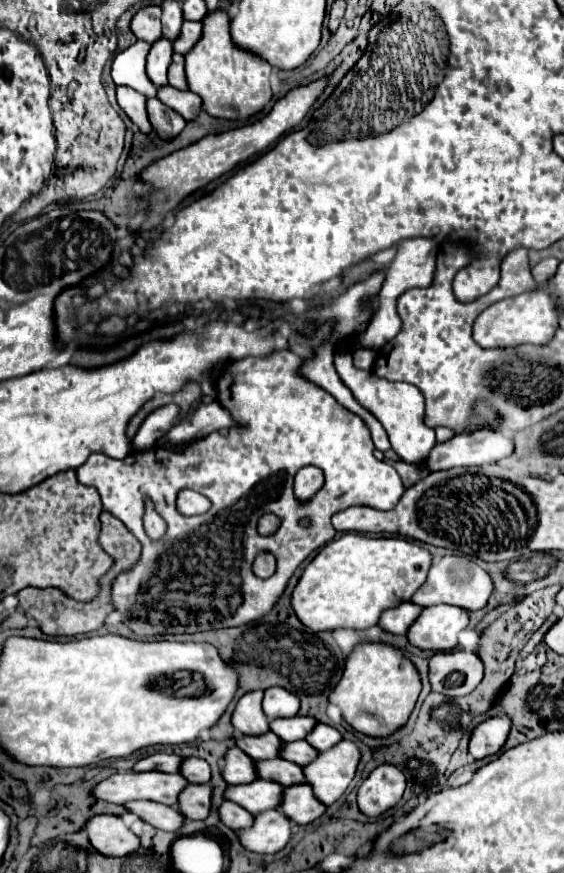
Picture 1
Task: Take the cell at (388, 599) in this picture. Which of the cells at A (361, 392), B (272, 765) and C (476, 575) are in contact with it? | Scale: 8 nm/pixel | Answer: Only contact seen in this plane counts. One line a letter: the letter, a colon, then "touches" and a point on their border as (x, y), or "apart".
A: apart
B: apart
C: touches (423, 581)

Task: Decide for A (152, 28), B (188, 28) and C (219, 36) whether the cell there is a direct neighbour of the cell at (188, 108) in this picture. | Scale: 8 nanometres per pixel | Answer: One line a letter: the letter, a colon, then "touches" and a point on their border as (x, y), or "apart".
A: apart
B: apart
C: touches (197, 95)

